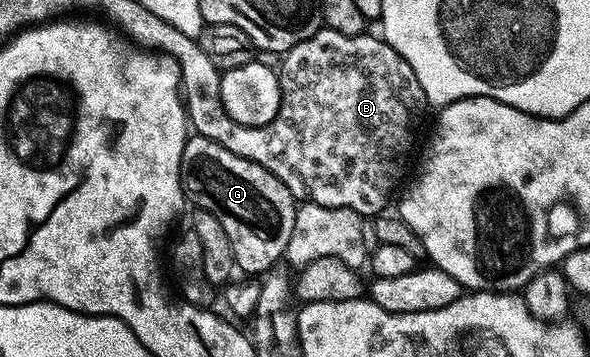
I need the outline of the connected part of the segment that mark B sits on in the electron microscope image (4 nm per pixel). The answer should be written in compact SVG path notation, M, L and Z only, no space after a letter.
M322 28L319 32L315 32L315 36L295 44L290 50L286 50L280 59L280 62L282 61L281 66L279 65L279 77L281 79L279 112L275 116L275 120L271 120L266 126L258 127L240 126L237 122L229 119L229 115L225 113L223 108L223 96L221 95L222 71L217 70L215 64L211 64L211 60L207 60L203 48L200 44L197 44L193 51L183 52L176 58L181 69L181 92L188 125L207 140L225 146L227 152L235 152L235 156L243 156L243 160L251 160L255 164L267 168L280 182L285 183L294 195L301 196L301 193L305 193L304 197L310 202L323 204L324 206L334 206L335 208L351 208L362 216L376 216L382 213L388 207L385 205L388 204L393 189L400 184L401 177L405 174L405 165L408 164L409 153L413 150L413 117L420 112L421 106L426 105L426 100L419 80L415 80L415 72L411 72L411 64L407 64L407 60L403 60L403 56L399 56L399 52L395 52L395 48L391 48L384 37L376 36L377 38L372 38L369 34L369 32L364 32L357 35L344 35L342 32Z

